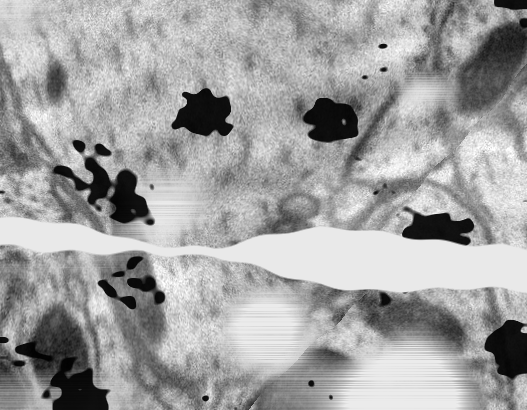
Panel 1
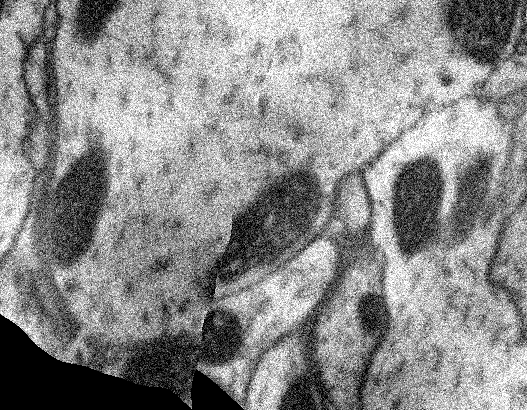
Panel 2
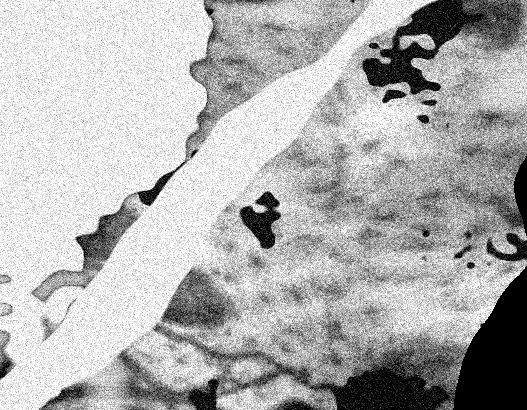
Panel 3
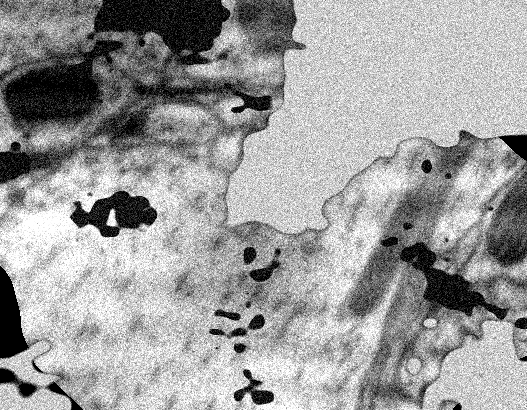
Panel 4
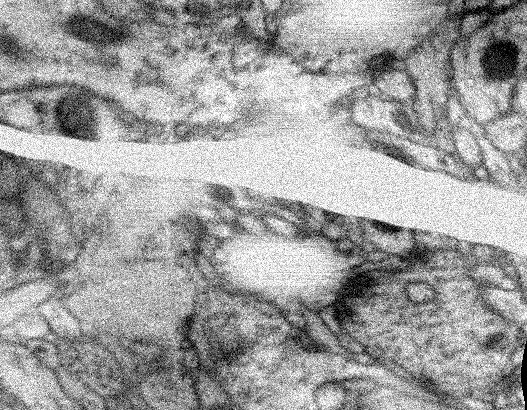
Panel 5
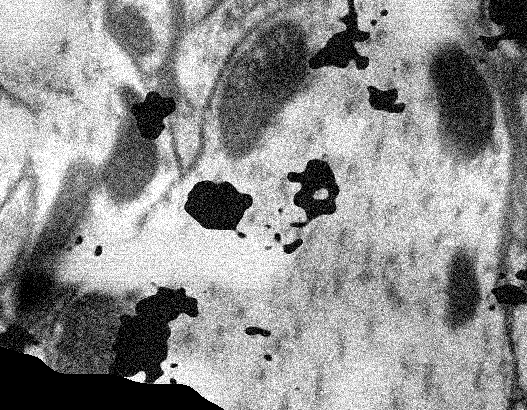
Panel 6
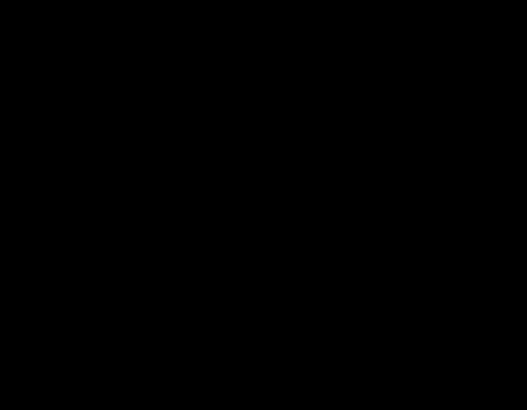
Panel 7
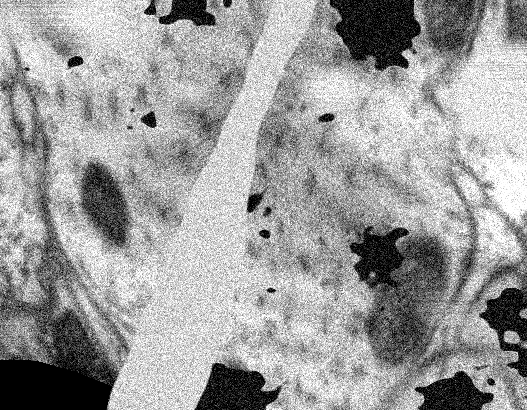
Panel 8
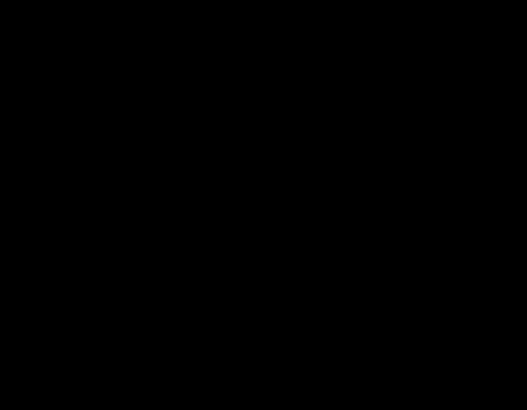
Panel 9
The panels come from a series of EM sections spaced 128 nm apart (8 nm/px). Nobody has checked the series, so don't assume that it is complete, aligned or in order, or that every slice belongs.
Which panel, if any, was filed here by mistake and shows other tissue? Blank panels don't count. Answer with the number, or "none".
5

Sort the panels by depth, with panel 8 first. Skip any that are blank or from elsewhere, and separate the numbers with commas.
8, 3, 6, 2, 1, 4

